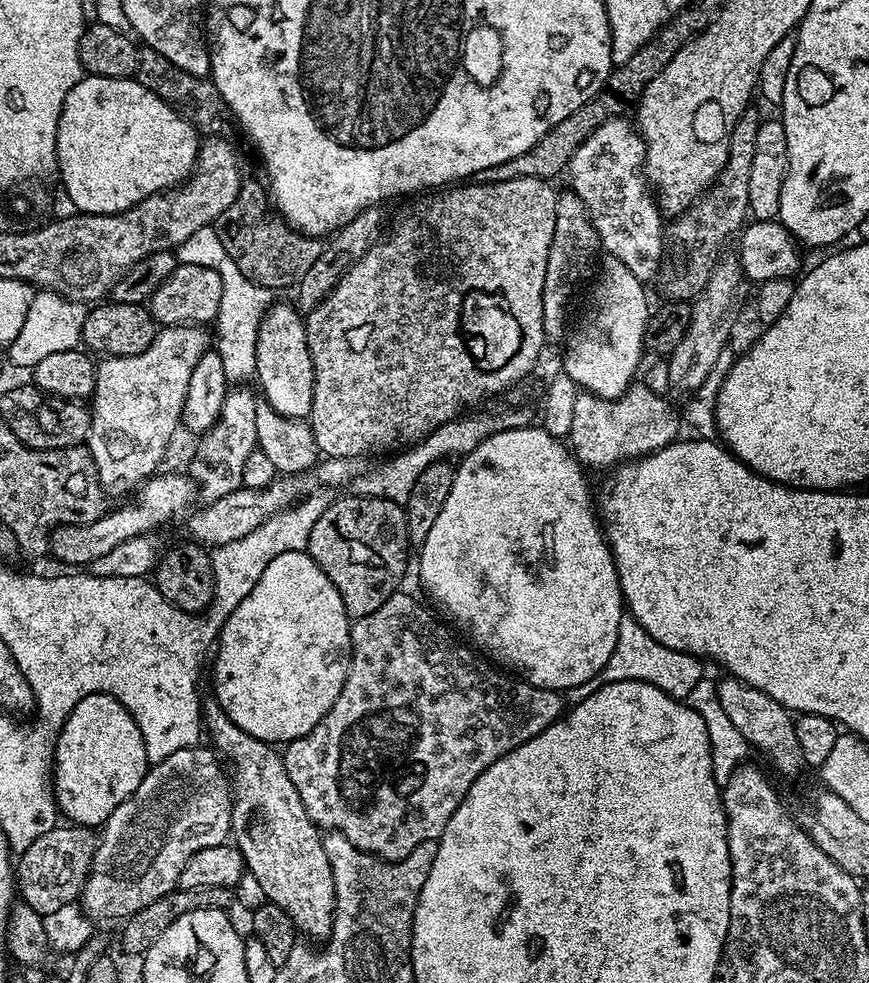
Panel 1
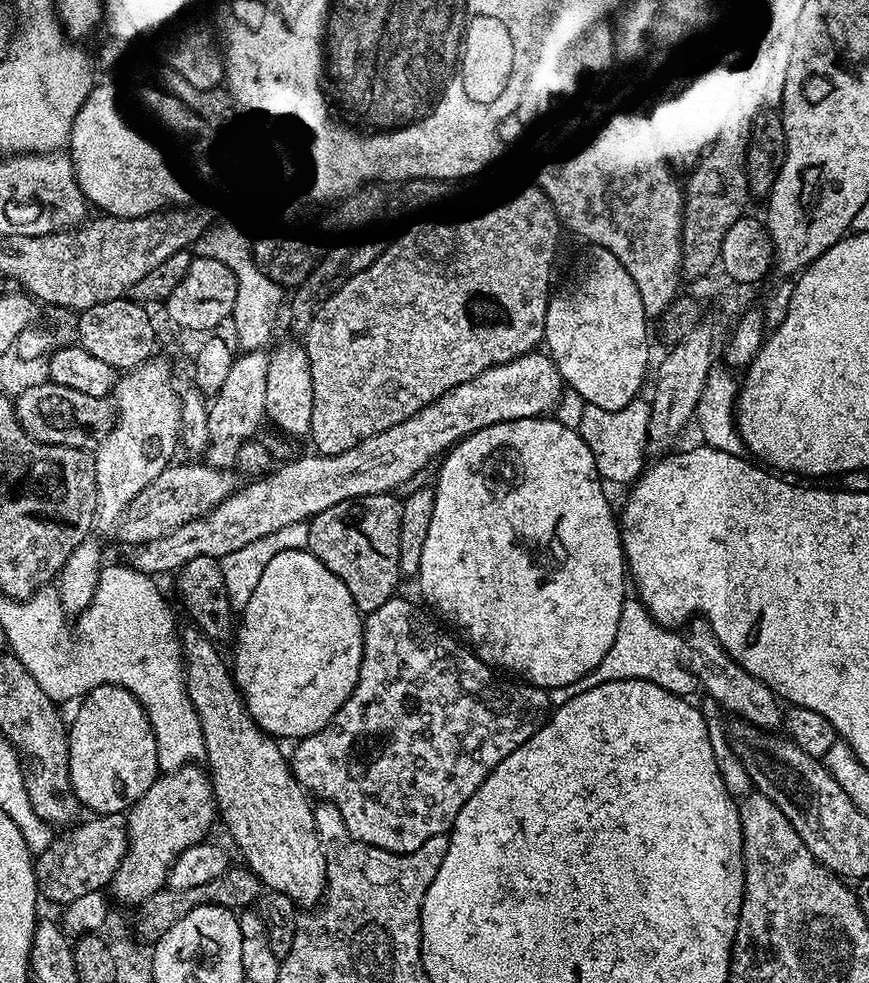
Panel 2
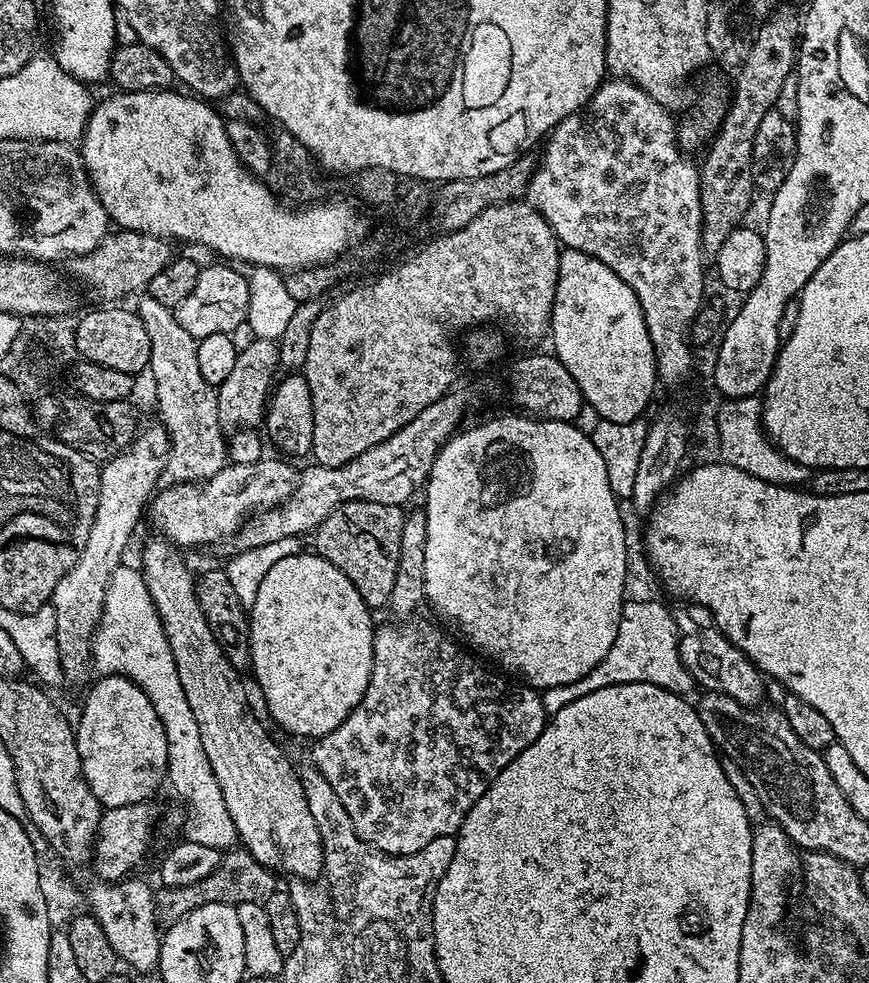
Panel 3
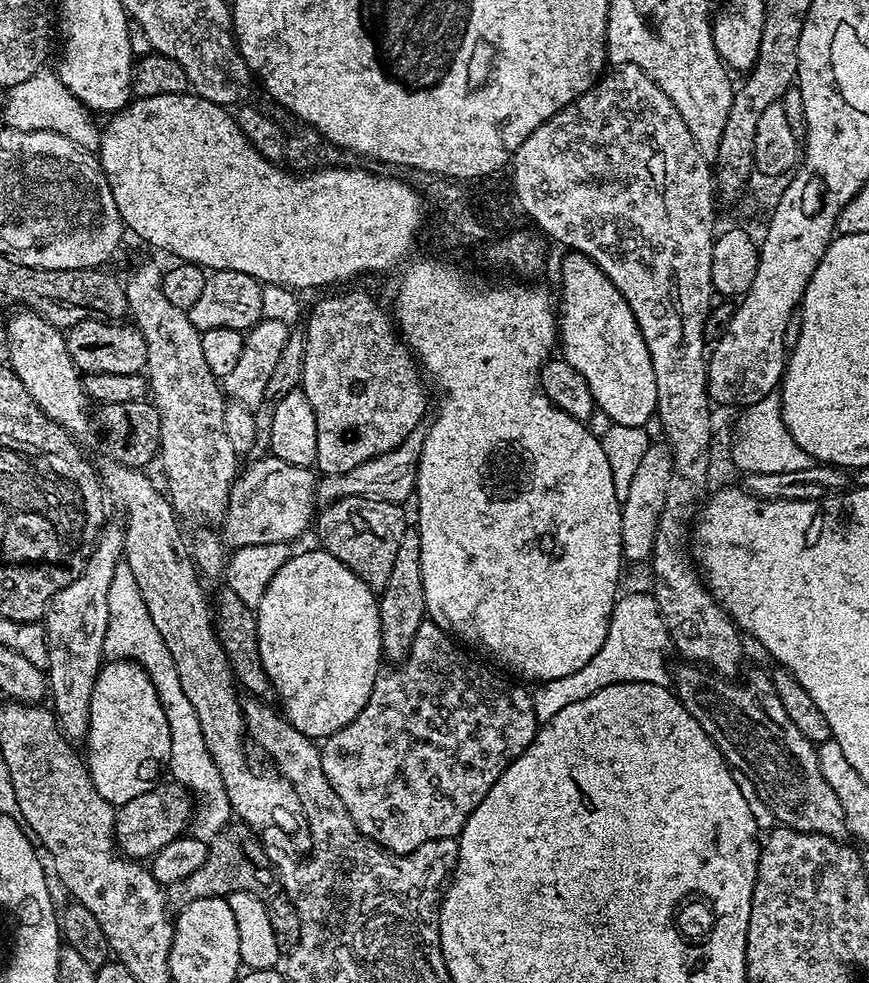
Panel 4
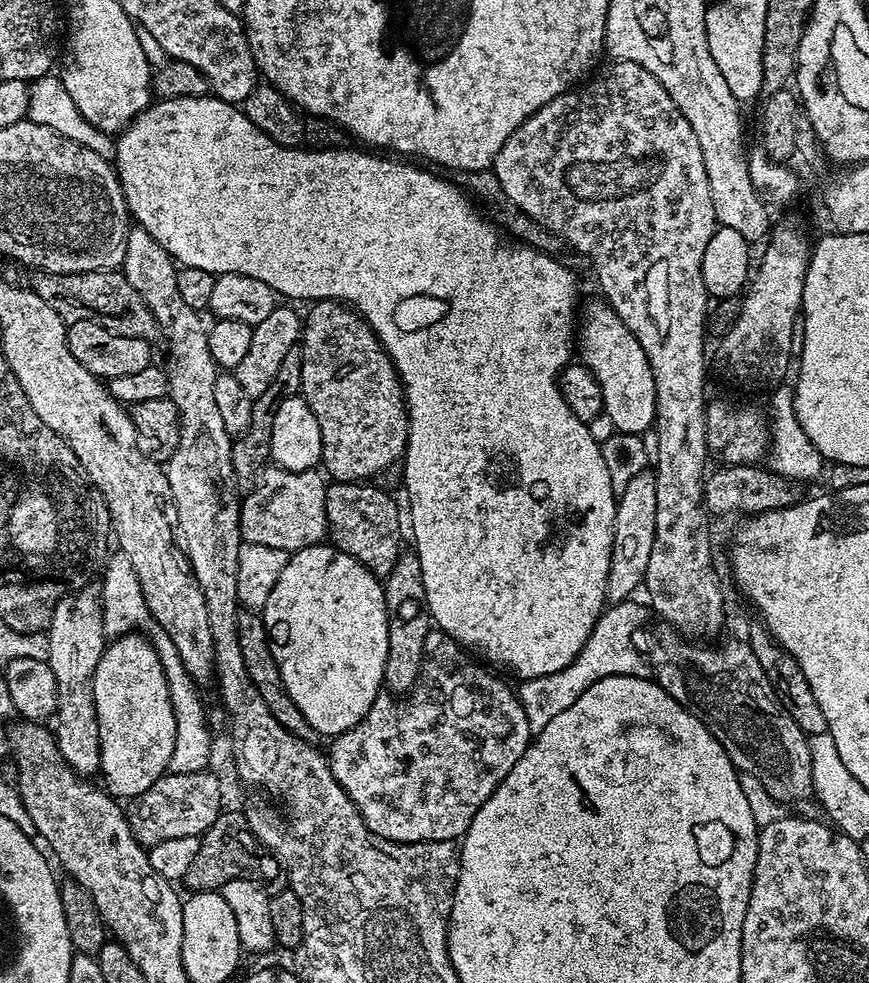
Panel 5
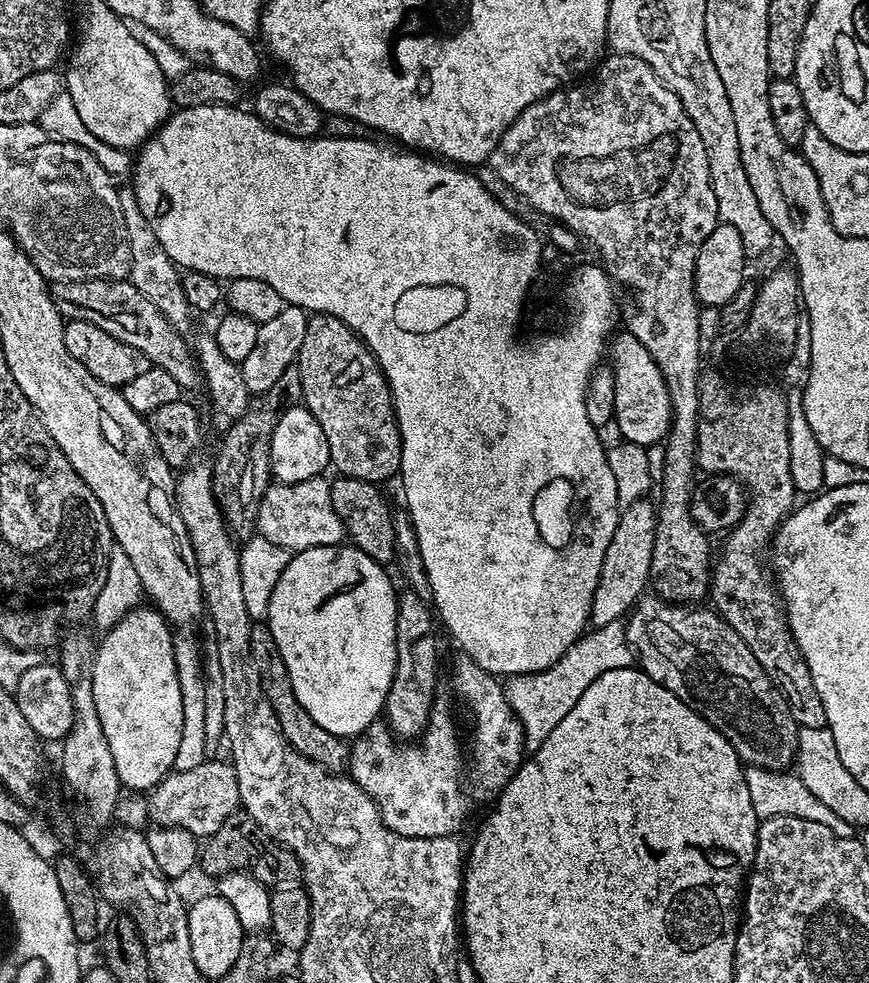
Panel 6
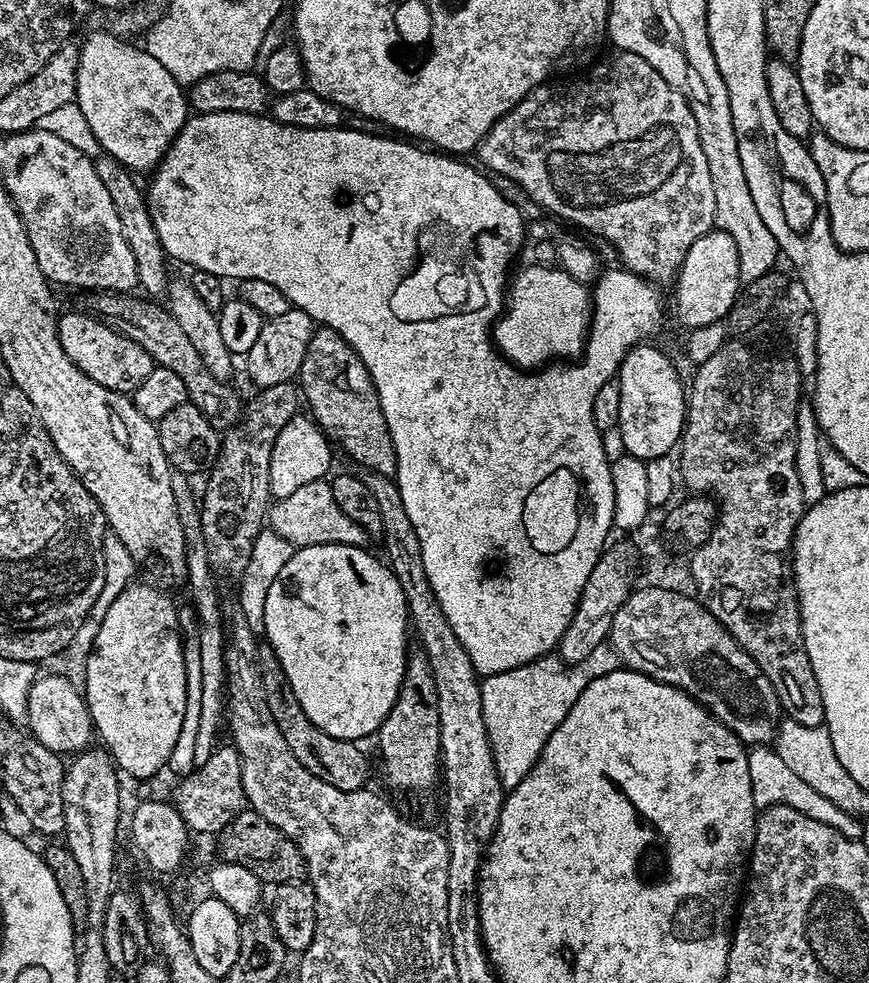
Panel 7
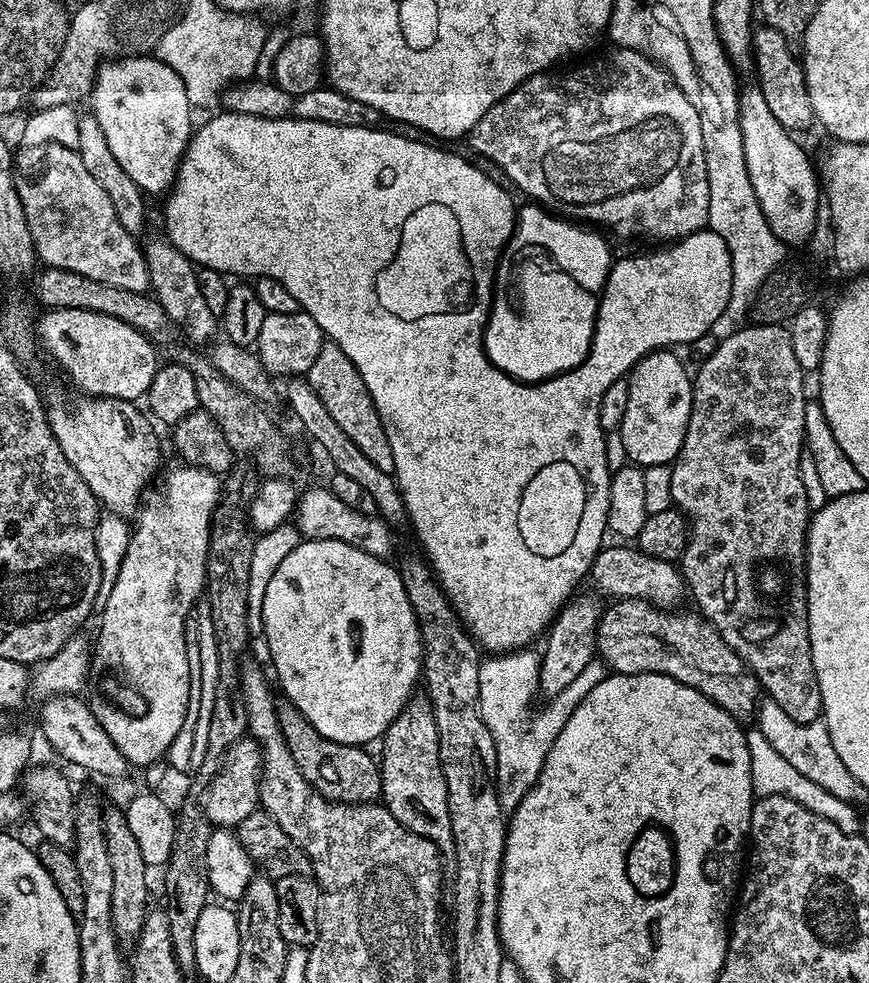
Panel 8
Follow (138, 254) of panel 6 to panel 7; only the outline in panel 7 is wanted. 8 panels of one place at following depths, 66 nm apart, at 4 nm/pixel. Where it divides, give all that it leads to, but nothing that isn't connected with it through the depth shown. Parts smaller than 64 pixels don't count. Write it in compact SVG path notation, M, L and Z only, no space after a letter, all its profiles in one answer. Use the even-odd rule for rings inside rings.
M107 154L95 157L94 163L98 170L98 178L102 178L102 186L106 186L106 190L110 193L110 202L114 202L114 210L118 210L118 222L122 222L122 234L126 234L126 242L134 254L137 285L141 289L144 287L143 291L149 297L163 297L168 290L170 260L164 254L164 247L158 238L158 230L154 230L145 193L141 185L140 188L136 185L137 177Z

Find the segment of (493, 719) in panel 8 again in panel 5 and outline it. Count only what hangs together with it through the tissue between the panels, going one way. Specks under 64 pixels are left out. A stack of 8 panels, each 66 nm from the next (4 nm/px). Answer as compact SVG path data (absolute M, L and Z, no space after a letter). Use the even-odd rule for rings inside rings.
M636 598L612 602L600 613L598 622L586 640L578 658L566 666L566 670L558 670L558 674L546 674L538 678L530 678L521 683L518 695L526 710L526 718L530 722L533 733L541 732L546 725L562 710L567 710L602 678L611 676L642 676L646 672L646 660L640 657L636 649L636 631L647 622L650 612Z

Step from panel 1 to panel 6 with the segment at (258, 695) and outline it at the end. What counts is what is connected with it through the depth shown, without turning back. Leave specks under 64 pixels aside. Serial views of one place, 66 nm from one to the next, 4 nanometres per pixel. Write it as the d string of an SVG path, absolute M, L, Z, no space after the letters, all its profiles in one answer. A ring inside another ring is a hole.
M322 546L295 553L292 560L282 570L282 578L278 578L278 586L274 586L274 594L270 594L270 606L266 610L266 623L270 634L274 634L274 642L278 642L278 651L282 653L282 662L286 662L286 670L290 670L290 683L294 686L294 694L298 702L326 730L335 736L355 738L365 732L371 724L381 719L386 702L386 694L390 690L390 682L394 678L394 666L396 665L396 602L398 588L392 585L388 577L389 569L379 564L374 558L370 558L362 549L355 546Z

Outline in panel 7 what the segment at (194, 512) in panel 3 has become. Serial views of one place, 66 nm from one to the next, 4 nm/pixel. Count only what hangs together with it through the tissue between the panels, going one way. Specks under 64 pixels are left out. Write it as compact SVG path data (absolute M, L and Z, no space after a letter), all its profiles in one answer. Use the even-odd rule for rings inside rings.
M327 479L306 482L294 490L286 498L276 500L268 509L266 524L271 531L282 534L296 548L306 546L326 546L327 544L341 544L342 546L354 546L363 548L370 540L370 534L350 514L334 502L331 483Z

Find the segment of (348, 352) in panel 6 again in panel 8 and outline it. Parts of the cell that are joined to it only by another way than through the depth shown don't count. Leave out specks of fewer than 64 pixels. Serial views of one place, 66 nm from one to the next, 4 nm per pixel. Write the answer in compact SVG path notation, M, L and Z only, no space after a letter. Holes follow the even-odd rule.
M326 342L322 350L318 350L318 358L314 358L314 366L310 366L306 379L314 394L322 398L322 406L326 406L330 418L346 430L350 442L354 442L354 446L358 446L358 450L378 466L378 470L394 473L394 454L390 450L390 438L386 438L382 418L378 418L378 410L362 382L362 374L358 374L354 362L342 354L337 344Z

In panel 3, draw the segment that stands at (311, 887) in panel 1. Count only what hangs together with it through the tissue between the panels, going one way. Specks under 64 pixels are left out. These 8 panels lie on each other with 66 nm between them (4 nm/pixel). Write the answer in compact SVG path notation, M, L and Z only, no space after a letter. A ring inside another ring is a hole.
M163 538L155 539L145 546L138 567L144 573L146 590L150 590L150 598L158 610L158 618L170 642L174 666L178 666L178 682L182 682L186 702L190 702L194 722L198 722L202 750L206 750L210 770L214 770L214 778L218 778L218 786L222 786L222 798L226 798L226 810L230 810L239 843L267 868L277 873L289 872L289 877L311 882L324 868L324 851L314 814L310 814L310 806L306 802L304 781L300 779L297 765L292 765L291 758L272 741L263 722L252 713L252 708L248 705L248 692L240 677L243 675L228 661L222 646L218 646L218 638L210 634L206 614L202 614L202 606L196 597L194 572L192 576L187 562L180 557L181 549Z

